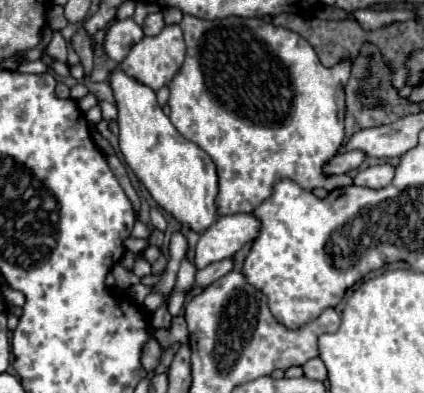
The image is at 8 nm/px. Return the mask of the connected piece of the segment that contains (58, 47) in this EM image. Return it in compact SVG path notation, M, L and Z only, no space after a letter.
M54 32L50 44L46 46L46 54L52 56L52 58L56 58L56 60L62 60L62 52L66 52L66 42L60 36L60 32Z

